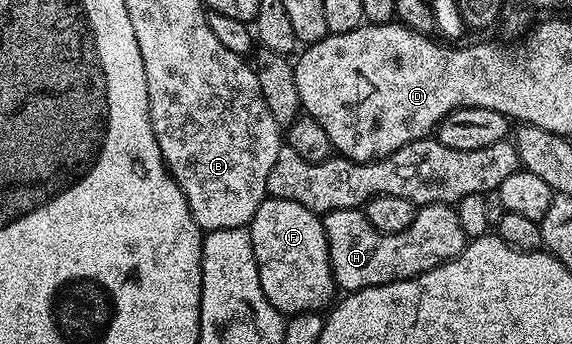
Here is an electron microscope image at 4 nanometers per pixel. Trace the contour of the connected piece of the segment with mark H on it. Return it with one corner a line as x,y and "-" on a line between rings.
428,204
415,209
414,219
404,232
381,234
368,224
365,213
357,210
333,210
321,215
324,236
328,240
330,267
339,291
353,292
366,286
392,284
408,280
460,256
467,237
460,228
460,216
453,205

